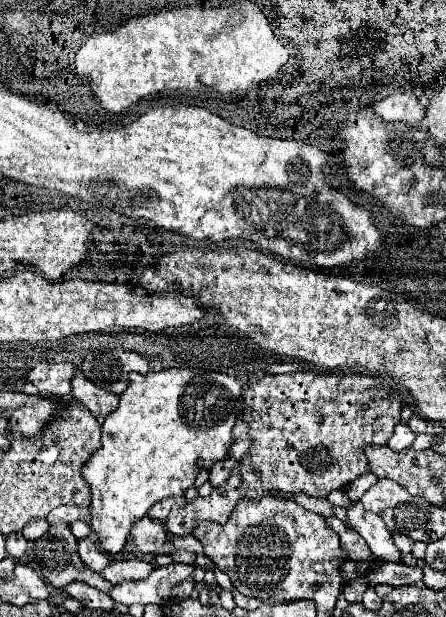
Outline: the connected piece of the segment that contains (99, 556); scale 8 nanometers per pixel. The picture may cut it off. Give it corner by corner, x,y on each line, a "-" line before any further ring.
82,538
78,540
78,554
82,558
82,562
94,570
94,572
100,572
104,570
110,562
108,562
108,556
96,548
96,544
90,540
90,538

